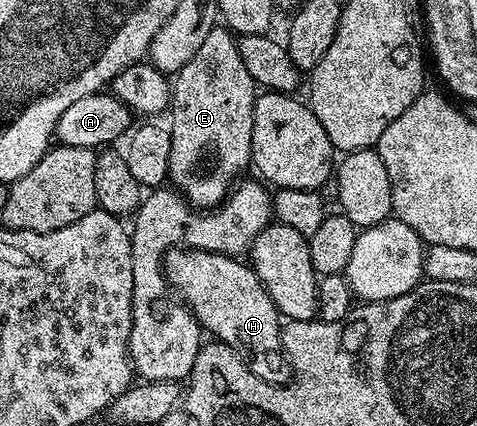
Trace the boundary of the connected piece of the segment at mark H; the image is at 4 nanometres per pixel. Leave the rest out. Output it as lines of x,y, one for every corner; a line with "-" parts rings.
174,247
164,255
164,274
177,296
196,316
209,336
231,347
246,360
262,381
284,385
293,378
292,365
280,343
282,316
270,301
270,293
258,281
247,262
219,251
198,251
195,247

